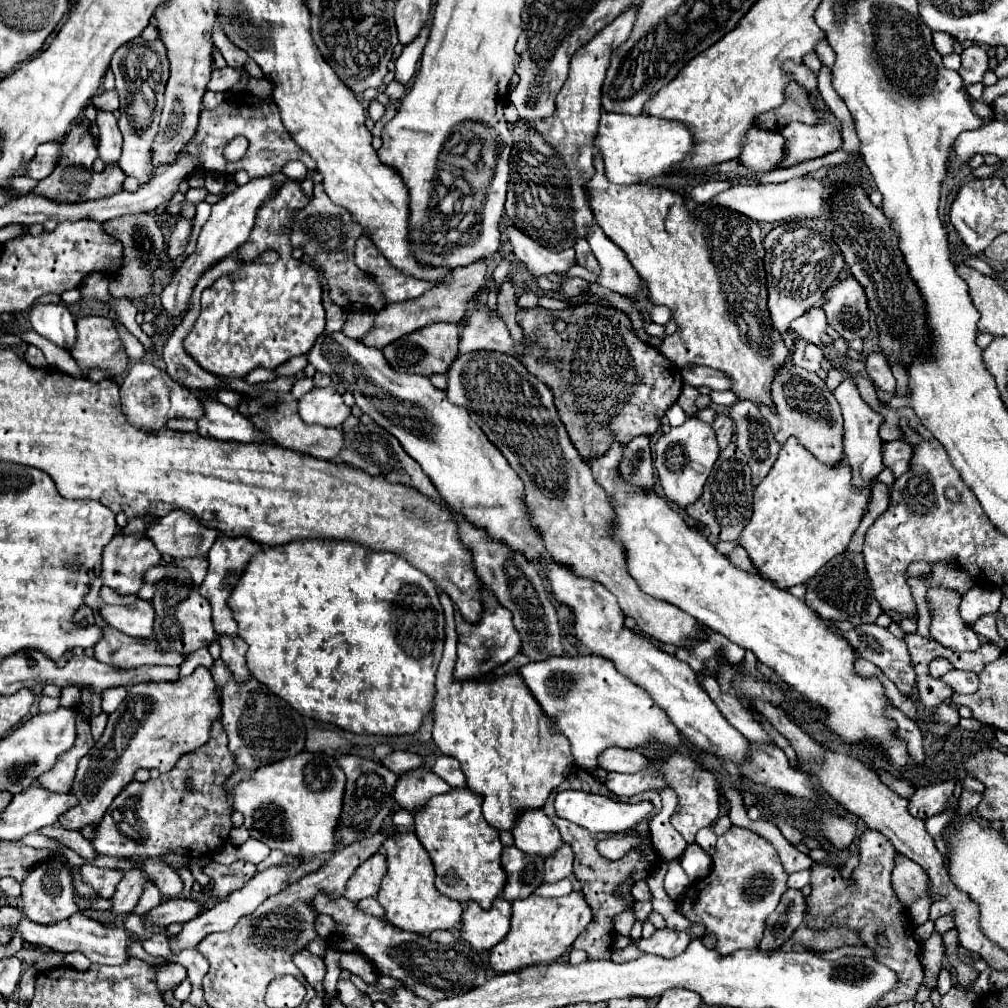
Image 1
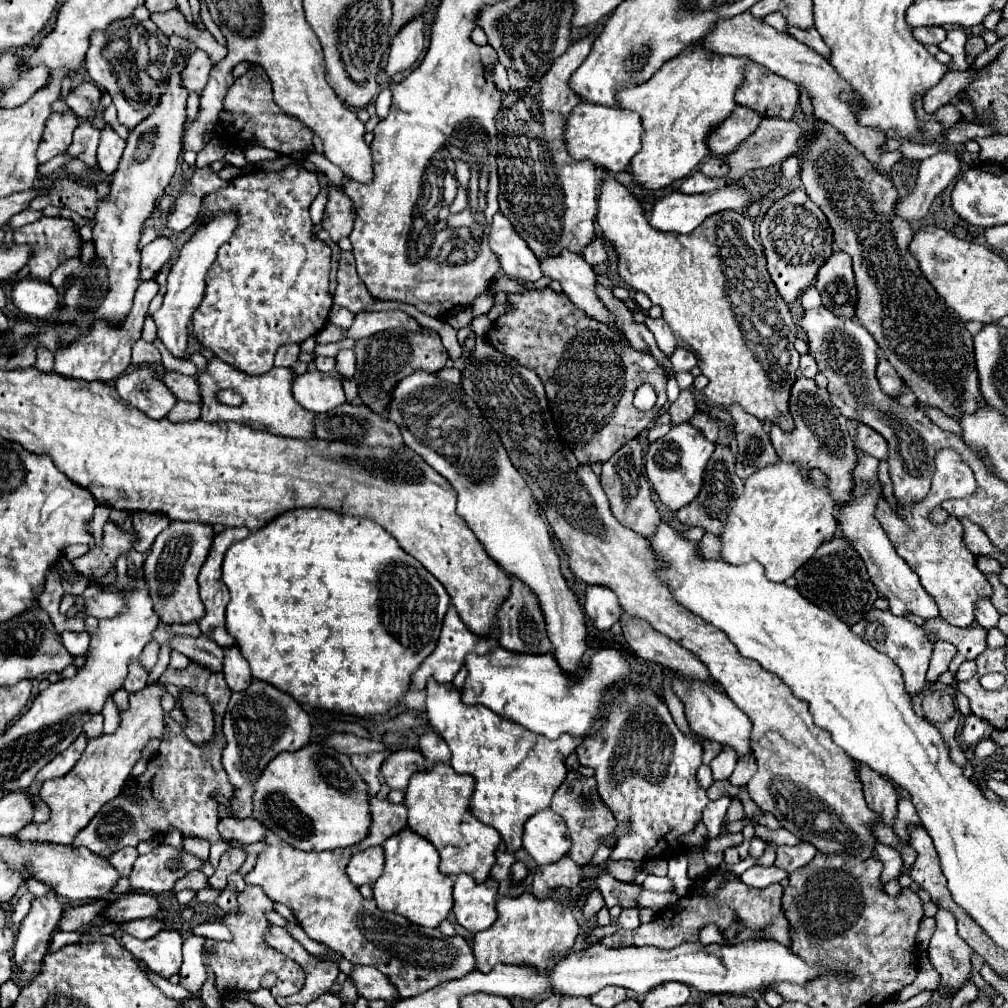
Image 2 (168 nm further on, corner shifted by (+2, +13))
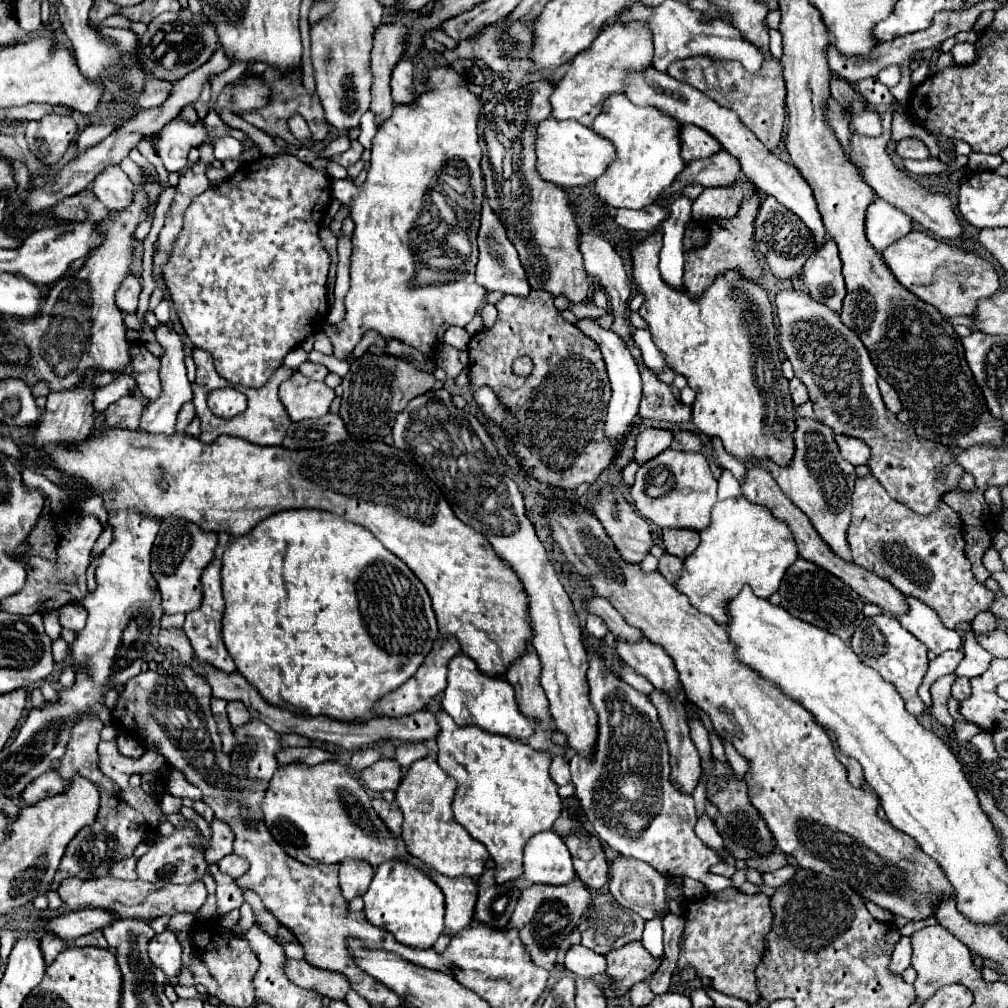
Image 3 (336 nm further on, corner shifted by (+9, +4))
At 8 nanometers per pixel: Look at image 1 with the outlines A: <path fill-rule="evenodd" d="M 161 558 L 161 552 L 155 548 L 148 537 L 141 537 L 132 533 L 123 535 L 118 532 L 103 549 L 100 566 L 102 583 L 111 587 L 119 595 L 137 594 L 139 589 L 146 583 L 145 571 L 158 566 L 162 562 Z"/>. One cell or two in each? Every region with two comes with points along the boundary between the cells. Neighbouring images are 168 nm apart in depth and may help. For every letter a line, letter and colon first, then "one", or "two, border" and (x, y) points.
A: one

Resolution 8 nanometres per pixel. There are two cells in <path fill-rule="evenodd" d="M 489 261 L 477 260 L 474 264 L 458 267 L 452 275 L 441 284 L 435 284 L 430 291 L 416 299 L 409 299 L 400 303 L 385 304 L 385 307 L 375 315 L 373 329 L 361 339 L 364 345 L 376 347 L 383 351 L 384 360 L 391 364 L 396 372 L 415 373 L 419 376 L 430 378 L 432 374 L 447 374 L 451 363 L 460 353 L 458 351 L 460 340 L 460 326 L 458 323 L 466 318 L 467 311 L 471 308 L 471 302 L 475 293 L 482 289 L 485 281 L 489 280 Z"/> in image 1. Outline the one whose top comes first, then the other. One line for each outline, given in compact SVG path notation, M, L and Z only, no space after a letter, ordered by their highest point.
M487 259L477 260L474 264L458 267L453 270L452 275L441 284L435 284L430 291L416 299L409 299L400 303L385 304L385 307L375 315L373 329L361 339L364 345L376 347L382 350L384 346L416 329L422 329L426 325L445 321L458 324L466 318L467 311L471 308L471 302L475 293L482 289L485 281L489 280L489 261Z
M439 321L400 337L398 341L384 346L382 351L384 360L388 361L396 372L415 373L430 378L432 374L447 374L451 363L460 353L459 340L460 326L458 324Z

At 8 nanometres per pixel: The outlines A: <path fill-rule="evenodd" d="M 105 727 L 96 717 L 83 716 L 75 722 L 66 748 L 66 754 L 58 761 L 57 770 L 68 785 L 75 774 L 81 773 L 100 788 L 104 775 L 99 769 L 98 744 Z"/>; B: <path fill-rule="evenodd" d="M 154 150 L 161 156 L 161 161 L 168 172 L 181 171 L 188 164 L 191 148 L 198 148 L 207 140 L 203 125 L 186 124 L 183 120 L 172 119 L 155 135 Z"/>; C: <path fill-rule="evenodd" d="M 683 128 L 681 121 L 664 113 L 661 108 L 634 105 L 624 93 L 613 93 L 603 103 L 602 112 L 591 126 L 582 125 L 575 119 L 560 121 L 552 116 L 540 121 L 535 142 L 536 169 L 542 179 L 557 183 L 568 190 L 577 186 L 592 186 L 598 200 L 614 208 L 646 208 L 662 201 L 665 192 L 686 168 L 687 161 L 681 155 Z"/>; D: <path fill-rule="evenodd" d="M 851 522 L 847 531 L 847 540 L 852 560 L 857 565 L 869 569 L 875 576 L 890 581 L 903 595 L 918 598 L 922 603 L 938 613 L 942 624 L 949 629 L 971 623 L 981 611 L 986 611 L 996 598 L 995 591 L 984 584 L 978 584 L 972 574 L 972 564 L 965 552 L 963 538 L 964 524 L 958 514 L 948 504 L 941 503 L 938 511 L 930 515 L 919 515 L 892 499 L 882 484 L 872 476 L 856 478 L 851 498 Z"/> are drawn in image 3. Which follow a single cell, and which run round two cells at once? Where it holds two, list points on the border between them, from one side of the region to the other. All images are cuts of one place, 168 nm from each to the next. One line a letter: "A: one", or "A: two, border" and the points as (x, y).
A: one
B: one
C: two, border (591, 125), (613, 145), (615, 150), (615, 159), (592, 185)
D: one

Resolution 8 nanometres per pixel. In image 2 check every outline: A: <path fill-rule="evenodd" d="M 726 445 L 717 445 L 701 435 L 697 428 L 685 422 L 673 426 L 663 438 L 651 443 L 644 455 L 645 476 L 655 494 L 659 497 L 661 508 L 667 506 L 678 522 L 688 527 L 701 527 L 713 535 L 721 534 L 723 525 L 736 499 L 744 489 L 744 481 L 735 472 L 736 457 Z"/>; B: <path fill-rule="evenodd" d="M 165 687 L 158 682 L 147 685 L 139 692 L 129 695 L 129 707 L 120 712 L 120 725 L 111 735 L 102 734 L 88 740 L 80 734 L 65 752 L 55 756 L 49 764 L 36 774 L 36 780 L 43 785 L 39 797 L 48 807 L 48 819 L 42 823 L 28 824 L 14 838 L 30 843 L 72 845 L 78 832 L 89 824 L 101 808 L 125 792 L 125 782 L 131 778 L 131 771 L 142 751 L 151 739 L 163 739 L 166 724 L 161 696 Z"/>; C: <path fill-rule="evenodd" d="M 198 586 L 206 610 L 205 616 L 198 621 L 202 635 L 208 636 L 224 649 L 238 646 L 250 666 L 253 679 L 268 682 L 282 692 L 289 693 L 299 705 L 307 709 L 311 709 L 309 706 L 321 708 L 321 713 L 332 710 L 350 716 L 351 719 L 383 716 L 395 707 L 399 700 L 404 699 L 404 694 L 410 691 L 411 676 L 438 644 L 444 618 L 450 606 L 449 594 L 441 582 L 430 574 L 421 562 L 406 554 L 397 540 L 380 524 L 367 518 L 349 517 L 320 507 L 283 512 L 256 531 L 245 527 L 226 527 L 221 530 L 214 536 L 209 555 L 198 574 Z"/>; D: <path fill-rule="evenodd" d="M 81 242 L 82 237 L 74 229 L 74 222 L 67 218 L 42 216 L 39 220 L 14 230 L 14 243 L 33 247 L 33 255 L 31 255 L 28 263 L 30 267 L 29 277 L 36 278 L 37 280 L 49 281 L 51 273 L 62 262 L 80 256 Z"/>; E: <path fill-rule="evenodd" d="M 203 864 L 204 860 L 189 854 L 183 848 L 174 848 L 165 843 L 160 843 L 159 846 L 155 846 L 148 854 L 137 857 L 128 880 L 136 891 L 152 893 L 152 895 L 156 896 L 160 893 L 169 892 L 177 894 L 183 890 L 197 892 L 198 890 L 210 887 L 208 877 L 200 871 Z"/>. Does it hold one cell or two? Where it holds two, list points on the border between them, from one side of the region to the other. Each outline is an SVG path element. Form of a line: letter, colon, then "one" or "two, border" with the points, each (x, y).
A: two, border (716, 446), (705, 466), (700, 490), (689, 503), (680, 507), (672, 514)
B: two, border (87, 741), (82, 754), (66, 773), (61, 777), (53, 777), (42, 782)
C: two, border (250, 531), (226, 550), (221, 565), (221, 579), (229, 594), (225, 627), (235, 644)
D: one
E: two, border (199, 871), (188, 871), (170, 891)

